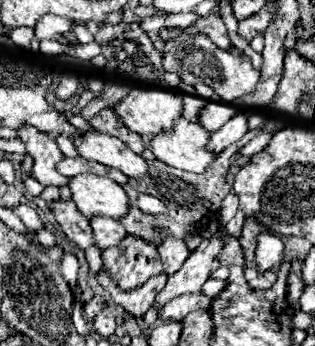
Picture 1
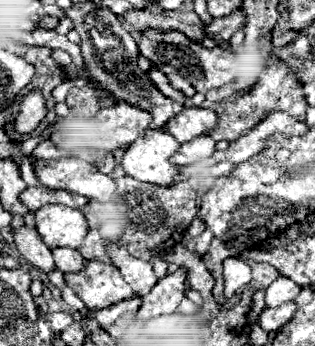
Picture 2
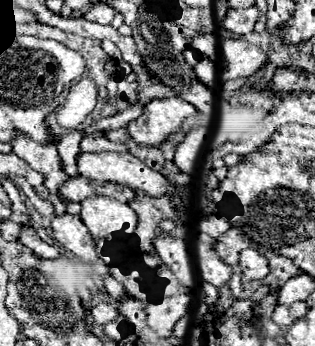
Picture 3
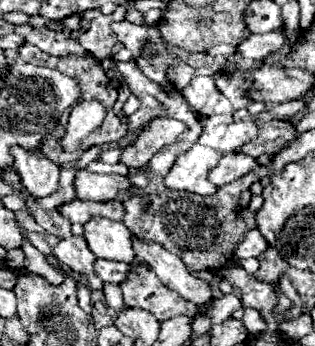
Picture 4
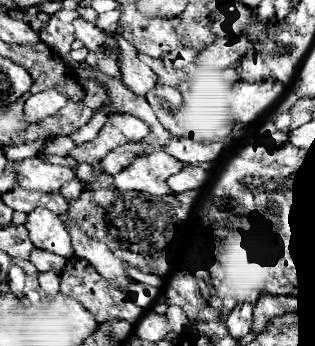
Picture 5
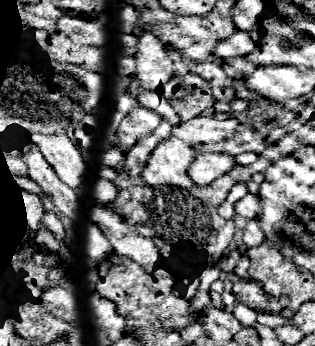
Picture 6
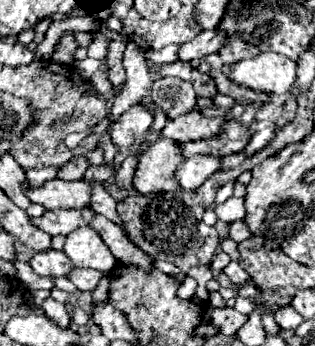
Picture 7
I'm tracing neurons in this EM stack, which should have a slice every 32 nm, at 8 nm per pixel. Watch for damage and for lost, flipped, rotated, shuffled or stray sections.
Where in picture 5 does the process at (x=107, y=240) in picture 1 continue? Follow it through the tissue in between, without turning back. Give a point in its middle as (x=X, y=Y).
(x=45, y=261)

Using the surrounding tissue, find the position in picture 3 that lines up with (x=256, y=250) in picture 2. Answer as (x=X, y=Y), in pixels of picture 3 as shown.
(x=279, y=245)

